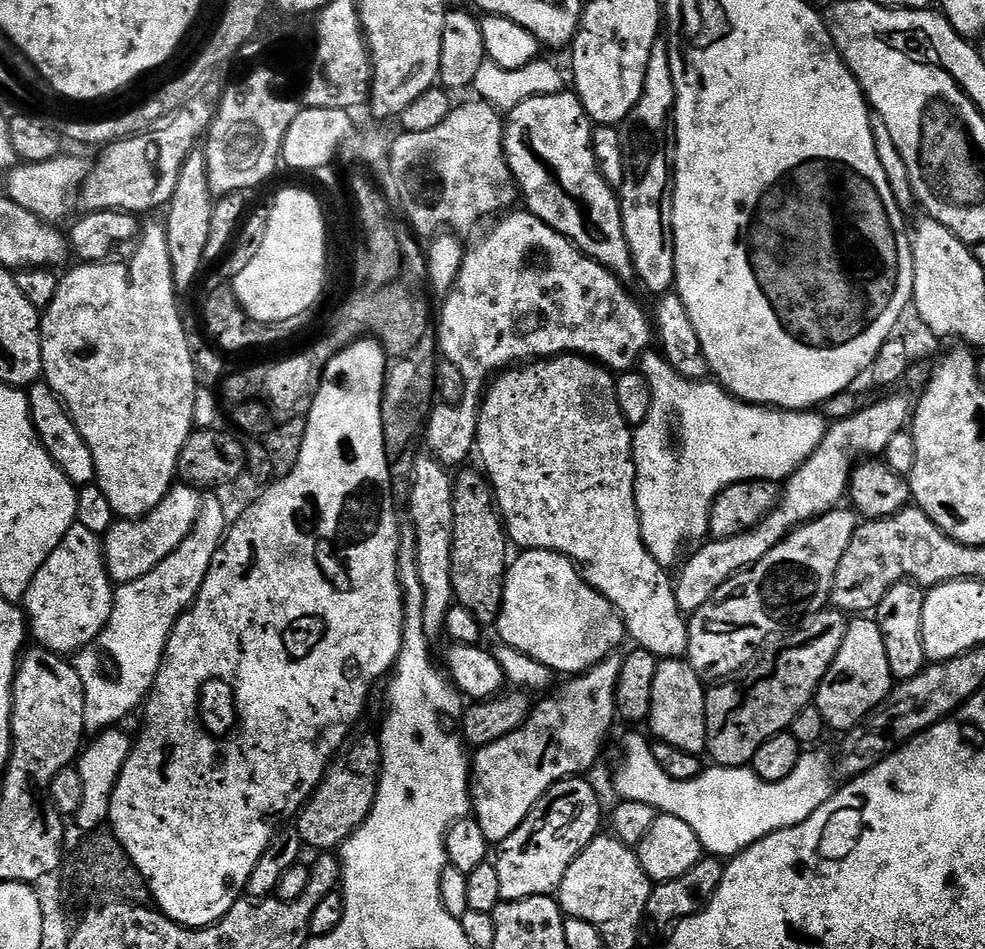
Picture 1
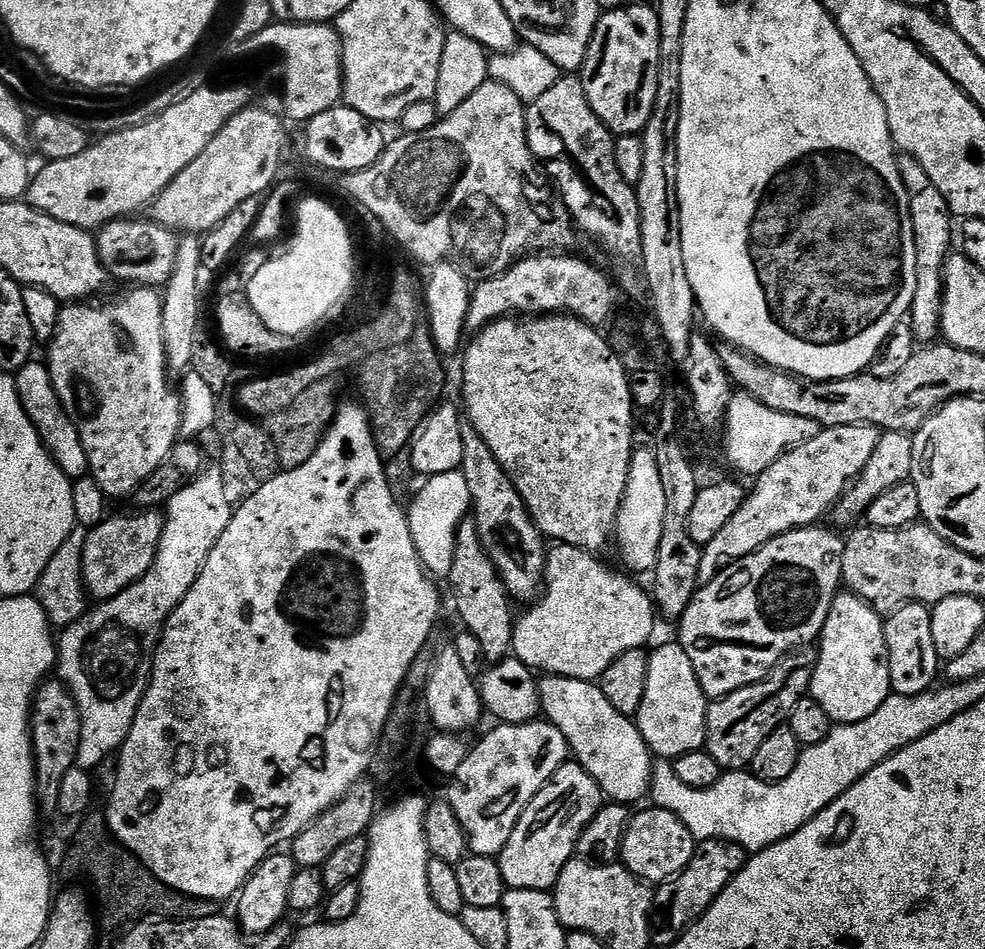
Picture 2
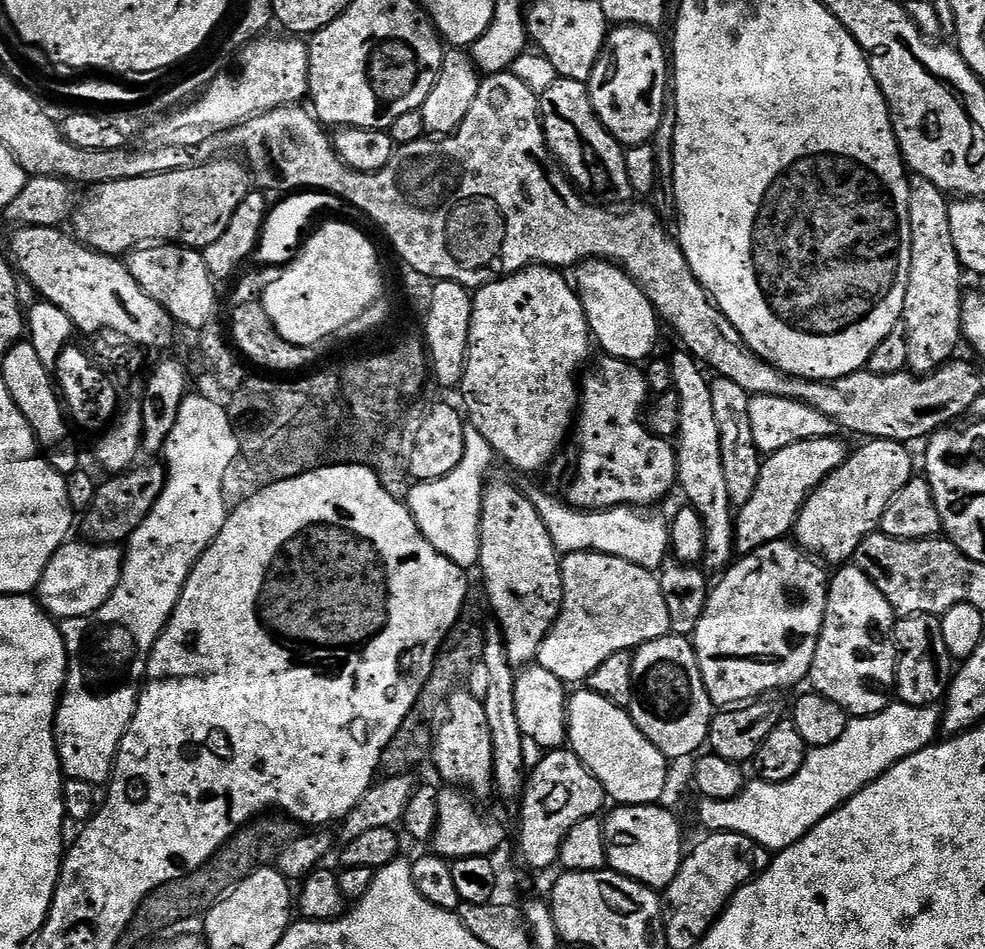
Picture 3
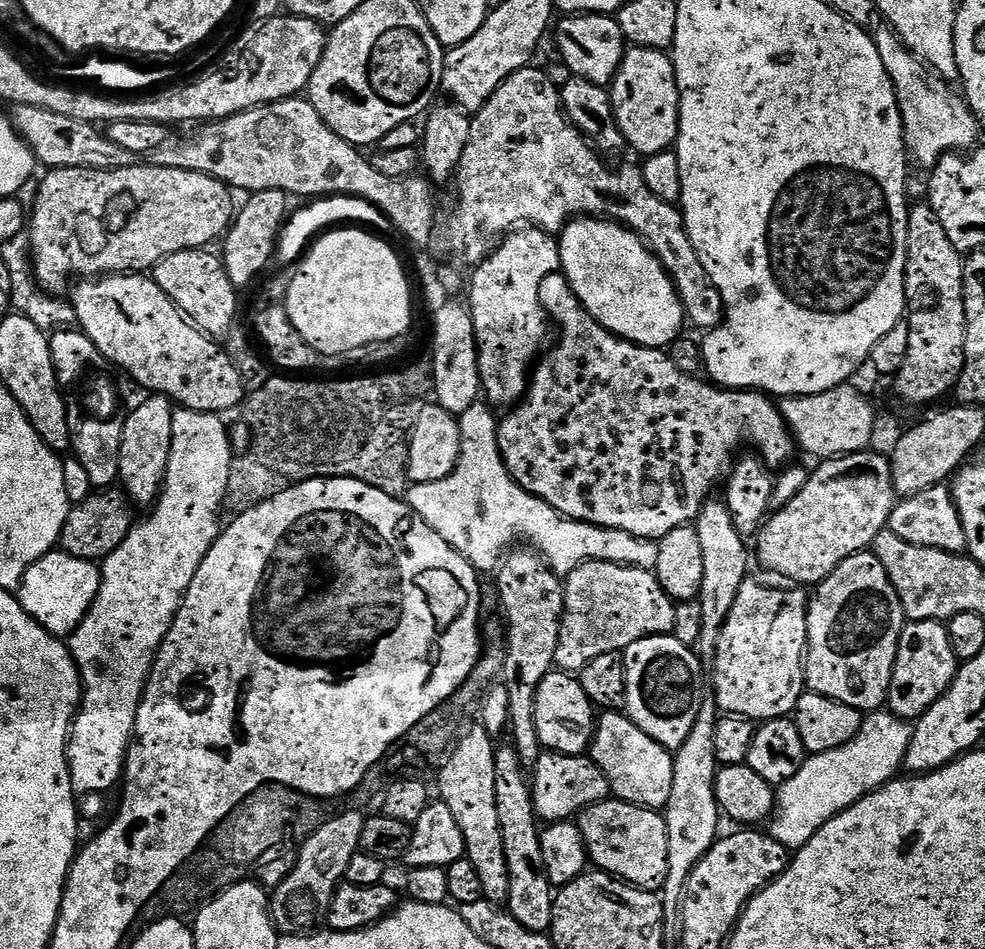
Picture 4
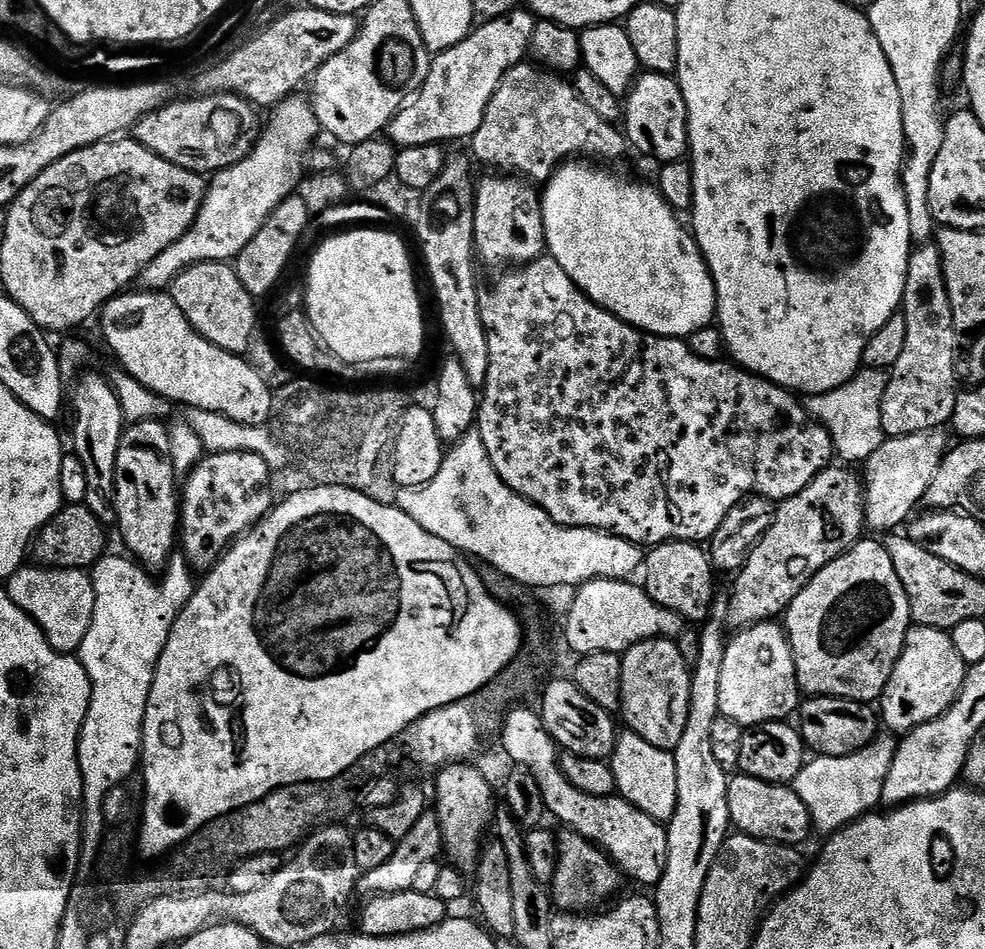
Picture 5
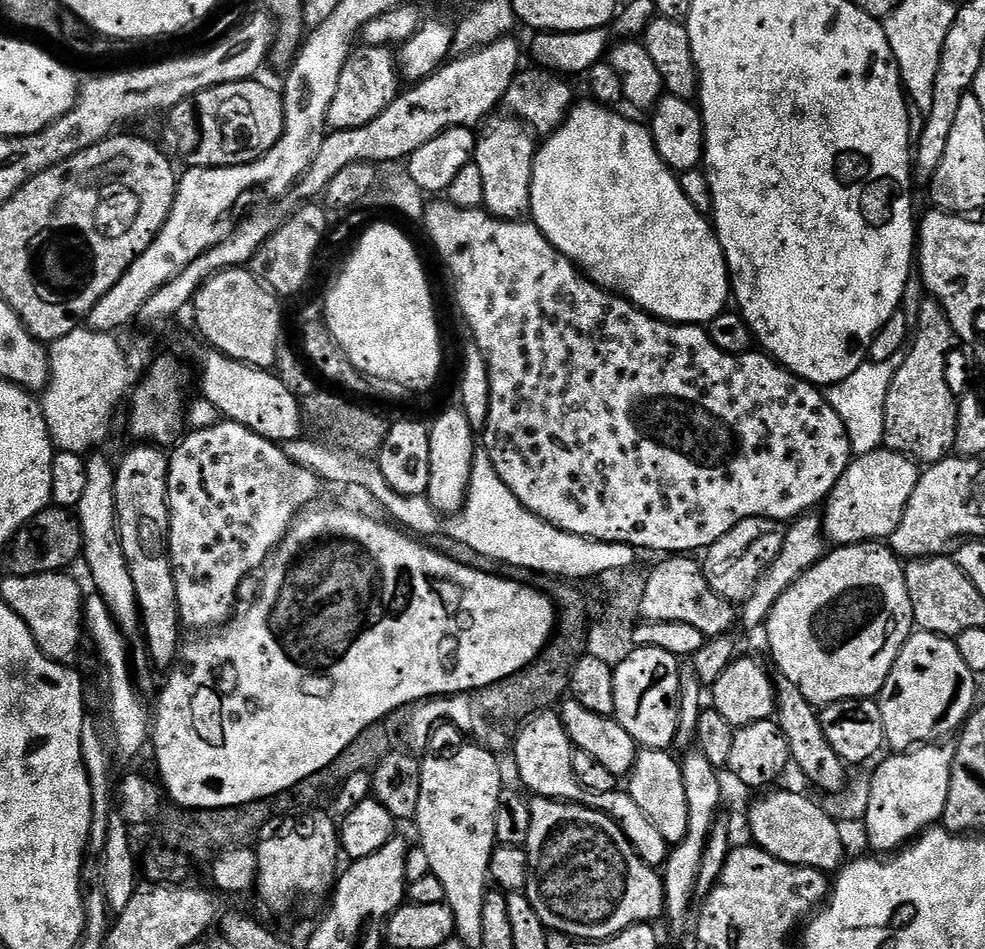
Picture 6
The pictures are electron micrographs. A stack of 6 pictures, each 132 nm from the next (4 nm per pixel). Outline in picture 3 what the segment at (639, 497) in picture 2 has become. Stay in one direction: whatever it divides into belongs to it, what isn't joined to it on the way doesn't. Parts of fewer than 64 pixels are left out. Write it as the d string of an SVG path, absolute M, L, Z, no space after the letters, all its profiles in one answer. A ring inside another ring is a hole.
M531 489L530 495L538 514L542 514L542 522L546 522L546 530L554 542L556 551L561 554L569 552L601 552L614 558L622 558L626 562L634 562L638 566L649 570L656 570L663 565L670 556L670 524L667 519L656 513L656 510L641 511L636 506L625 506L623 508L609 508L607 510L581 510L572 507L563 499L555 500L552 496L547 496L542 489Z

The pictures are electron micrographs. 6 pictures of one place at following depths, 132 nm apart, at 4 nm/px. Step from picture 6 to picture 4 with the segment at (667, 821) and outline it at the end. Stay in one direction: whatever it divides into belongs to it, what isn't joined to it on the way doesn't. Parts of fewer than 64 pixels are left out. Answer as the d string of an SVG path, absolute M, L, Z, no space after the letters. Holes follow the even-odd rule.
M608 710L599 717L590 745L590 758L608 779L611 795L628 804L663 810L670 802L670 786L674 786L673 753L650 738L627 715Z

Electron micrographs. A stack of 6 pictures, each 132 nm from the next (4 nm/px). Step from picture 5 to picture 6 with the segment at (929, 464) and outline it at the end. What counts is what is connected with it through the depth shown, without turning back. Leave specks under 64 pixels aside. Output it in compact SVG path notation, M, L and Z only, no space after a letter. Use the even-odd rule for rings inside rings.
M877 450L865 456L856 456L842 478L838 478L823 505L823 535L836 546L887 541L894 530L898 530L898 522L902 522L906 502L910 502L910 494L914 494L920 474L917 461L900 452Z

